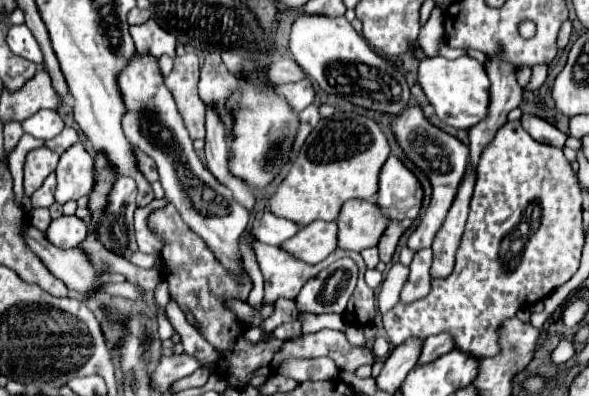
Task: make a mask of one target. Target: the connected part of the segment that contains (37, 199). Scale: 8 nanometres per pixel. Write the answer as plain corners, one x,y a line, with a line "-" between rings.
52,173
52,175
44,181
44,185
30,197
30,199
32,199
32,207
50,207
52,203
56,203
54,191
56,191
56,177
54,177
54,173

